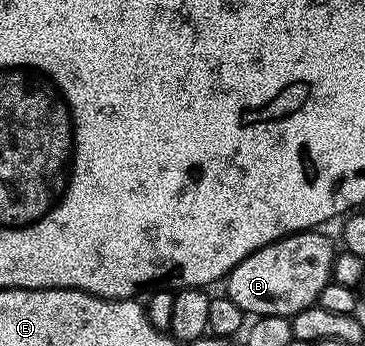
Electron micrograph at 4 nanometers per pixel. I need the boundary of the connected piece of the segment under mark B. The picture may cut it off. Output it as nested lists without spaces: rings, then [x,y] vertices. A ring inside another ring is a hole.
[[[308,230],[305,232],[292,232],[281,240],[274,240],[266,244],[261,250],[249,254],[249,258],[242,260],[232,272],[225,277],[225,294],[237,306],[241,306],[244,314],[252,317],[260,316],[285,316],[293,317],[301,310],[312,307],[318,301],[321,290],[325,285],[332,283],[331,267],[335,264],[337,248],[331,245],[327,236],[322,236],[322,231]]]

